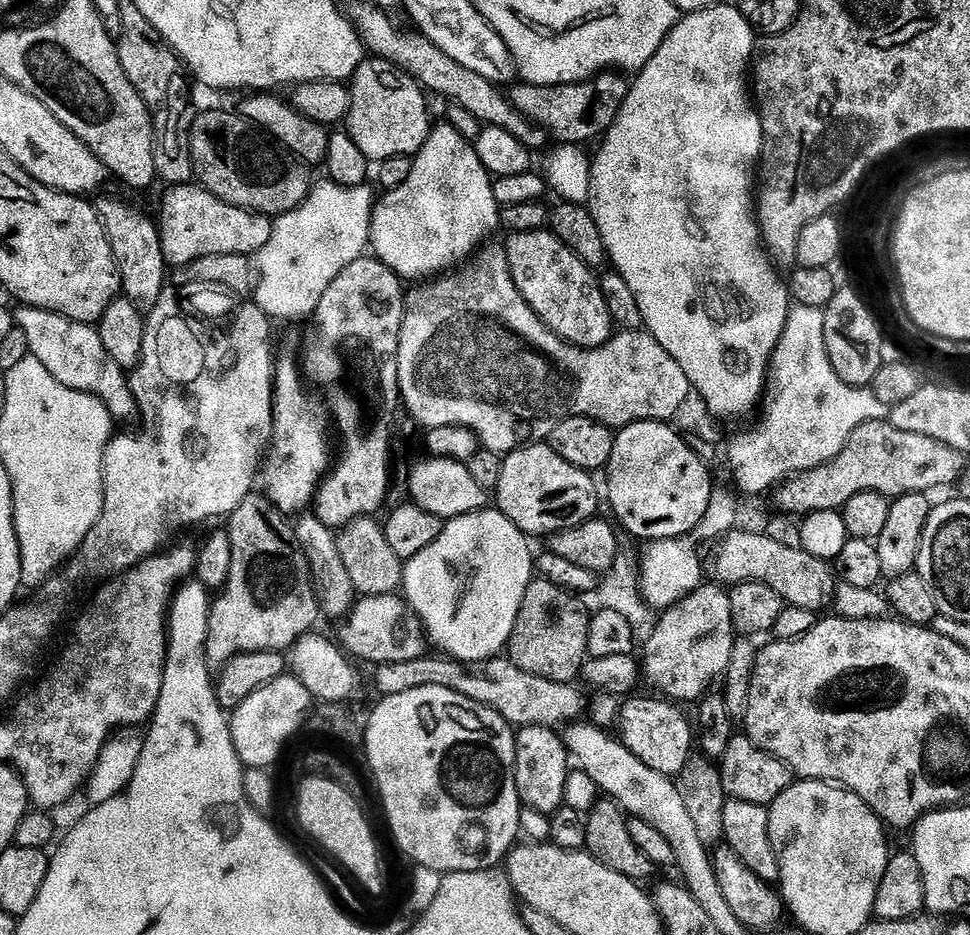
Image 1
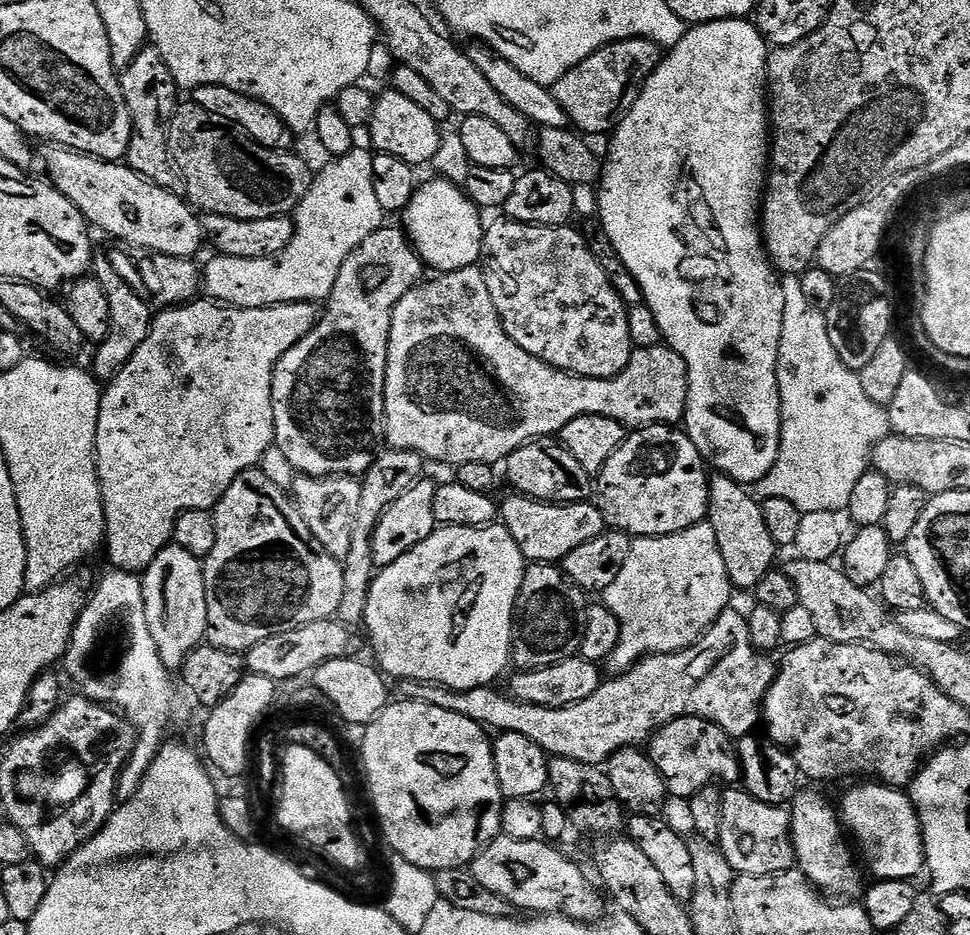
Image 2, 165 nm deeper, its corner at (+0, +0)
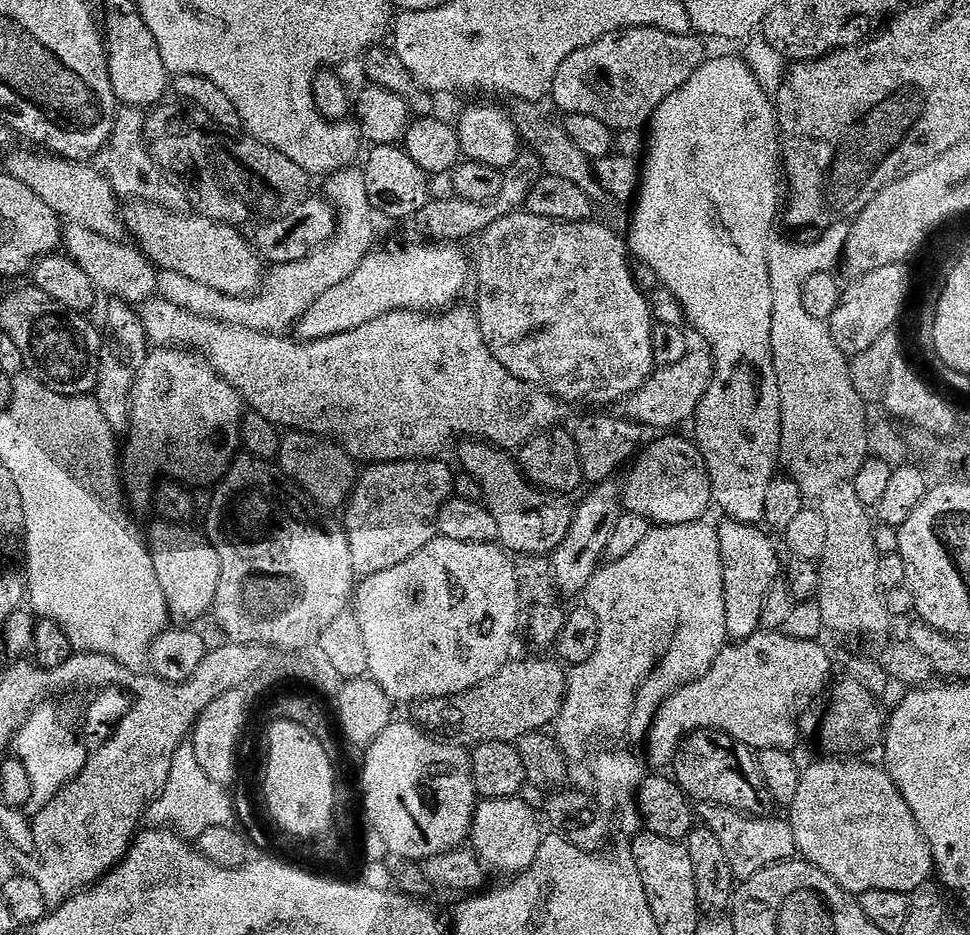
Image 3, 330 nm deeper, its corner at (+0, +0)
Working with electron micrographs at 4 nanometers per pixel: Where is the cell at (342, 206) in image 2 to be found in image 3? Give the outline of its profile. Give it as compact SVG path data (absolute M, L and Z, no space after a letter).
M349 166L340 168L327 177L328 192L326 199L336 210L336 232L328 244L324 244L314 254L302 258L298 262L277 264L267 273L259 292L247 298L243 296L227 296L218 290L210 290L210 286L202 286L194 282L194 278L185 278L183 274L161 271L158 275L159 299L170 302L190 314L198 314L202 318L217 320L223 324L237 324L255 332L267 332L270 336L284 336L295 329L297 322L330 290L338 286L338 282L346 282L354 270L373 251L372 219L374 213L370 206L370 197L366 194L366 178L363 167Z

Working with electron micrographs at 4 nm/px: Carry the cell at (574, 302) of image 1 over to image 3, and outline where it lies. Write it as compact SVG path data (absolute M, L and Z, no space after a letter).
M521 210L510 214L506 218L502 218L499 222L494 222L494 226L490 226L490 230L486 230L478 238L478 245L480 244L480 261L475 261L474 264L474 280L480 283L480 293L476 296L476 304L474 303L474 311L480 318L480 329L484 335L484 341L486 346L494 354L494 358L498 358L498 362L502 362L502 366L506 366L506 370L510 374L514 374L514 378L519 380L525 380L527 384L534 384L537 388L543 388L552 393L553 396L559 398L561 401L569 402L568 400L581 400L584 404L612 404L617 402L623 402L628 399L629 396L633 396L639 388L651 378L656 363L654 362L654 350L652 349L652 326L654 323L654 317L652 314L652 306L648 303L647 296L642 294L642 290L636 284L636 277L634 275L633 265L628 265L628 256L630 260L630 248L624 240L615 232L612 228L607 228L604 224L596 224L597 222L585 222L583 224L571 224L570 222L562 222L561 220L551 220L550 218L538 218L530 211Z

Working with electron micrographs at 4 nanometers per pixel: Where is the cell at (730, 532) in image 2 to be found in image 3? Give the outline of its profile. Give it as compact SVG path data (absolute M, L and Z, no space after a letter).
M724 518L721 521L716 533L724 579L726 630L728 640L735 642L750 638L761 631L762 605L766 603L766 594L770 594L770 586L774 586L774 582L781 575L782 560L780 564L776 544L771 540L773 537L763 527L731 518Z

